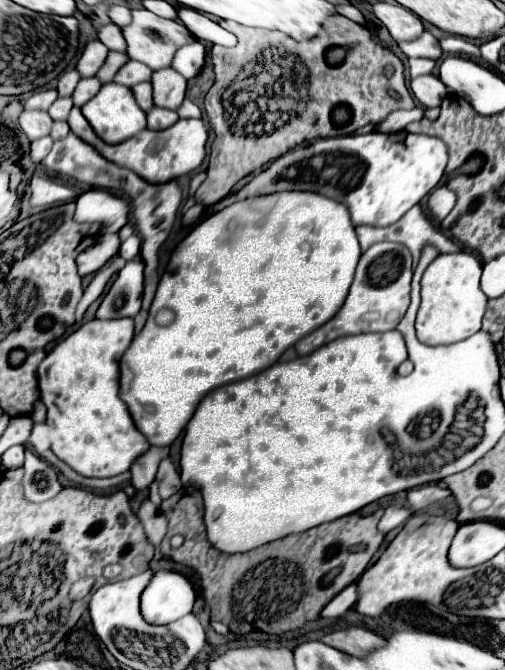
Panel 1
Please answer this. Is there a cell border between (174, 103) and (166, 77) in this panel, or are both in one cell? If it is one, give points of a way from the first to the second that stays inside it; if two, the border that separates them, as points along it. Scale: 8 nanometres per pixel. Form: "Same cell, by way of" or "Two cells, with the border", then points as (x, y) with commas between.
Same cell, by way of (178, 88)

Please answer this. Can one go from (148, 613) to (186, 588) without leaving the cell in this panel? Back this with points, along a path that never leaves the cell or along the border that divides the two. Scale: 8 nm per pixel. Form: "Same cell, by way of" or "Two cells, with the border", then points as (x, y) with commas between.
Same cell, by way of (167, 606)

